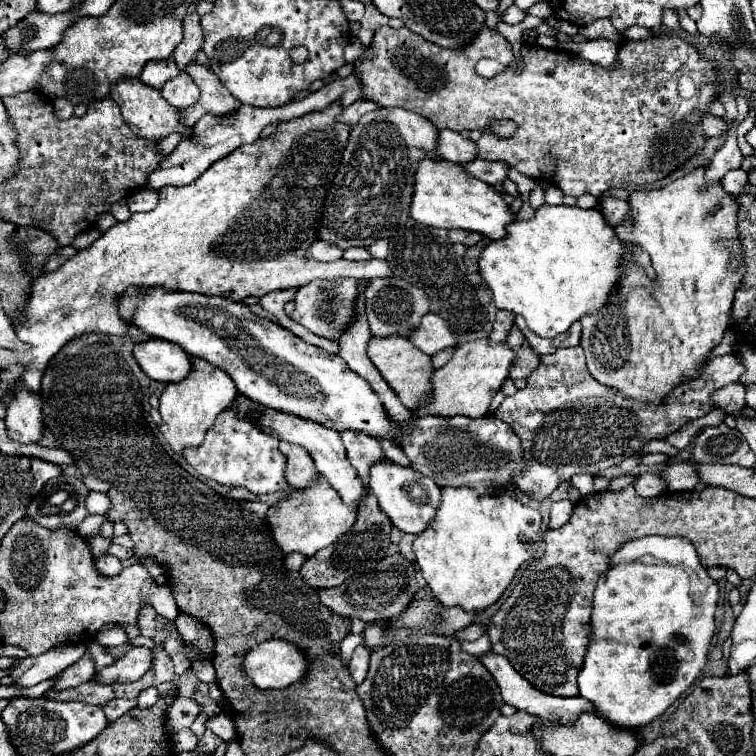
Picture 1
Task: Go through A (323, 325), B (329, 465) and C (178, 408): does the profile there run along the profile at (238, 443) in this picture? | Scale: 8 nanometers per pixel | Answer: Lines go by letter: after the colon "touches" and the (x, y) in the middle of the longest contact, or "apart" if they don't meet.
A: apart
B: touches (255, 423)
C: touches (207, 429)

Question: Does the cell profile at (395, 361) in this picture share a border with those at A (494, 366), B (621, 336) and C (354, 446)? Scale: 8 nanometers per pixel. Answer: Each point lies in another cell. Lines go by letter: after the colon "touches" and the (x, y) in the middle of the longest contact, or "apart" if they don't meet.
A: touches (426, 393)
B: apart
C: apart

